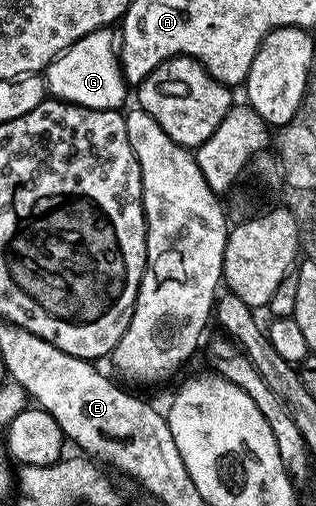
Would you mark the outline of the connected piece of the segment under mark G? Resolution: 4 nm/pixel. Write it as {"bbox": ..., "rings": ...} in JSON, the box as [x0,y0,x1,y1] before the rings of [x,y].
{"bbox":[45,27,129,110],"rings":[[[105,27],[85,34],[85,38],[69,46],[47,65],[45,83],[48,93],[54,99],[93,110],[119,110],[128,103],[126,100],[129,85],[119,64],[117,36],[111,31],[110,27]]]}

